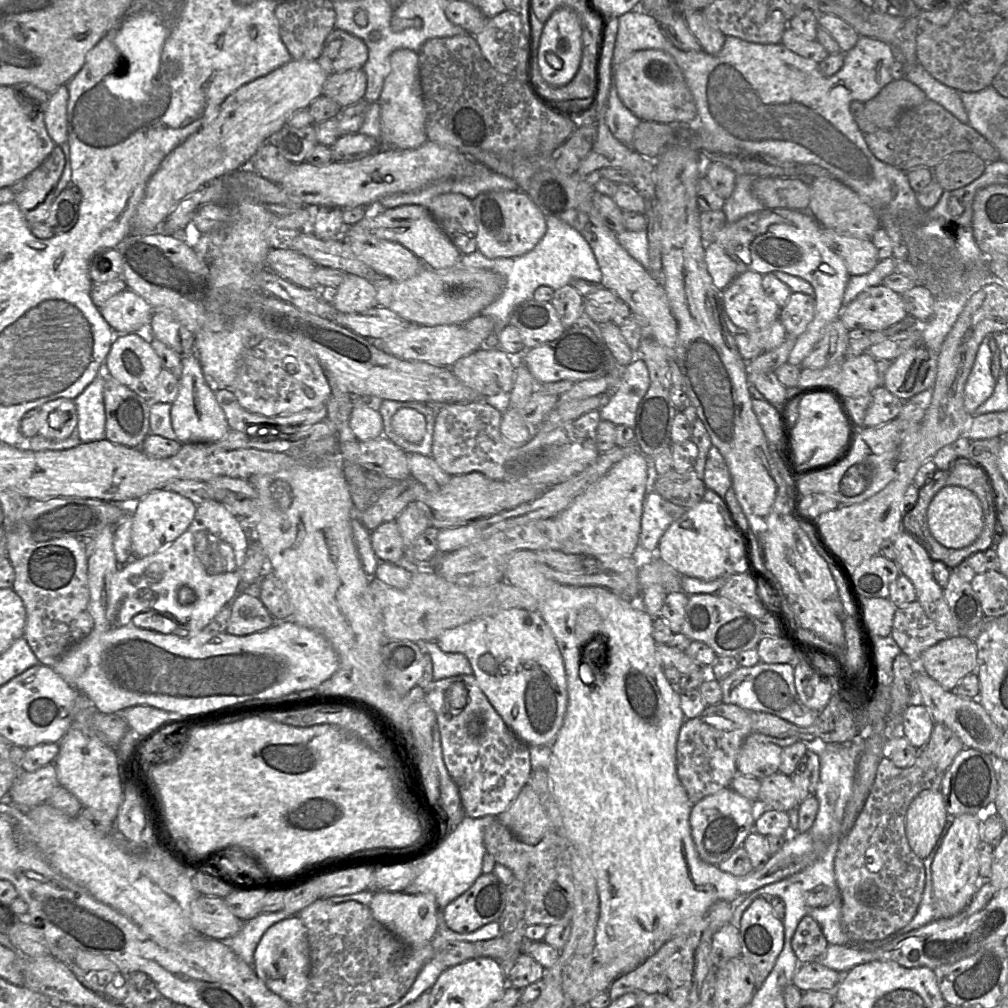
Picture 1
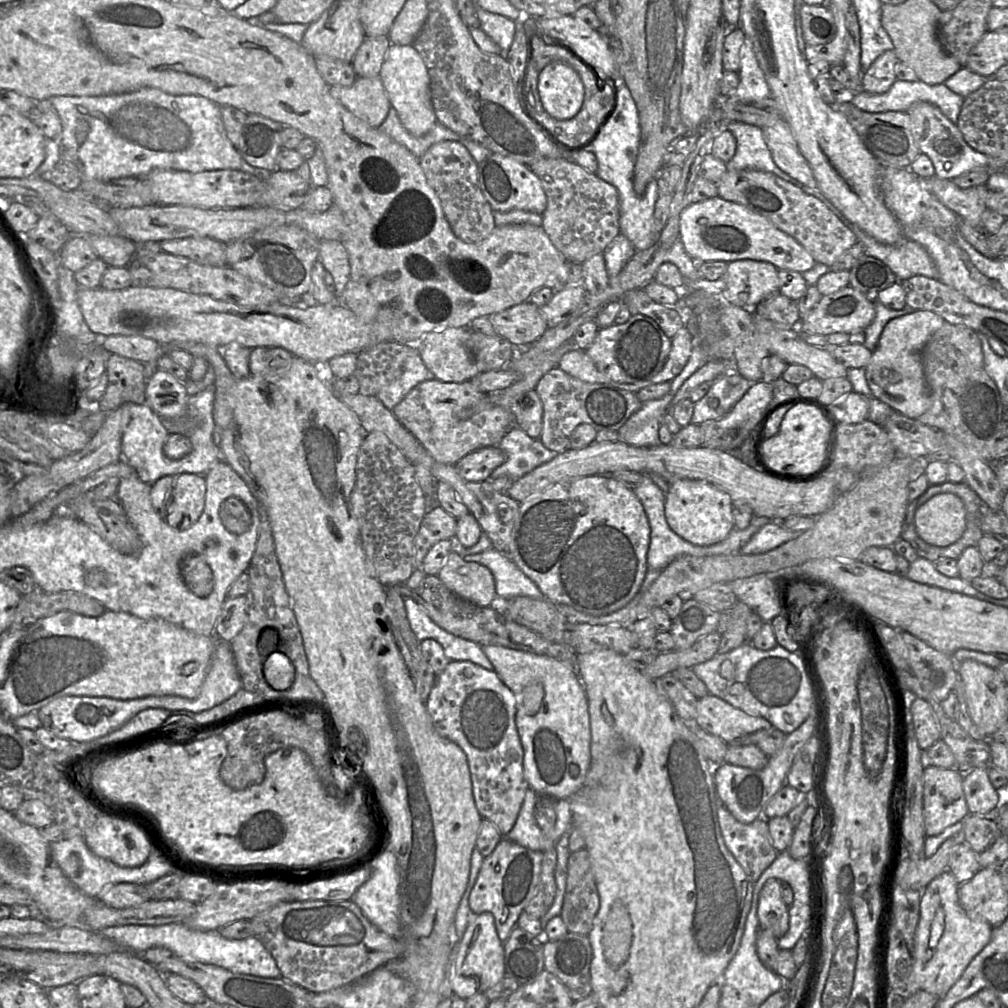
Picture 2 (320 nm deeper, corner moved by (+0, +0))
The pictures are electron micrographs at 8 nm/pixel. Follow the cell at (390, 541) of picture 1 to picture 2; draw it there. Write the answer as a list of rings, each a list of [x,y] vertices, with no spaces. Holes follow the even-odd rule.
[[[440,506],[426,512],[414,539],[414,568],[419,568],[429,549],[441,540],[455,539],[457,519]]]

